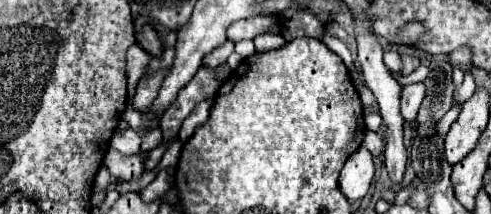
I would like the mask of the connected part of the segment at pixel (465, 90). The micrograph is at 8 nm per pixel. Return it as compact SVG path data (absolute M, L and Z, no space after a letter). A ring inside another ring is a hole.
M468 71L466 73L466 77L464 77L464 83L460 85L460 91L456 93L456 99L460 99L460 103L464 103L464 99L468 99L468 95L472 95L472 91L474 91L474 77L472 77L472 73Z

